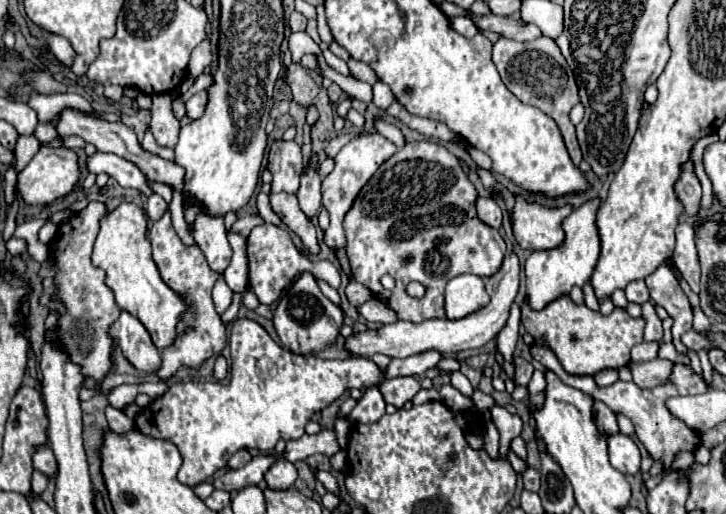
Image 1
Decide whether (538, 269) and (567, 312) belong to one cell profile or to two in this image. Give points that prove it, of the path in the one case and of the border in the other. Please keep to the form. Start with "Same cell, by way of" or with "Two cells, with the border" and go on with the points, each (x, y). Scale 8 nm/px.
Two cells, with the border (526, 303), (533, 310), (539, 311), (543, 310), (545, 306), (551, 304), (551, 302), (554, 302), (555, 300), (561, 298), (561, 296), (569, 295)

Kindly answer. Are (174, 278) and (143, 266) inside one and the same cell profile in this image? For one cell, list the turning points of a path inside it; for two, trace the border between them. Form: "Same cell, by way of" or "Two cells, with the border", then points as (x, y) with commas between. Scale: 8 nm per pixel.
Two cells, with the border (148, 231), (153, 260), (159, 269), (163, 282), (169, 288), (175, 290), (177, 294), (180, 294), (190, 306), (190, 310), (182, 317)

